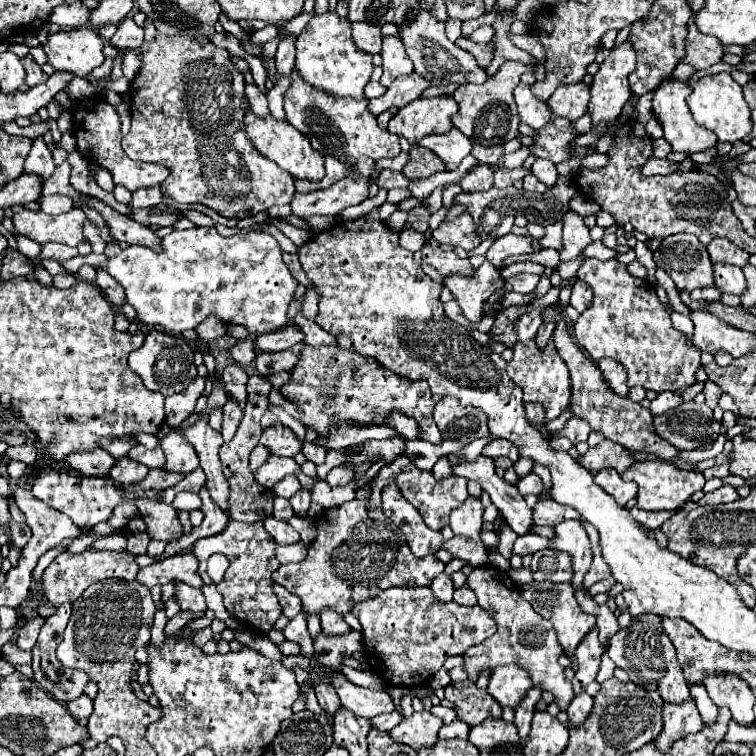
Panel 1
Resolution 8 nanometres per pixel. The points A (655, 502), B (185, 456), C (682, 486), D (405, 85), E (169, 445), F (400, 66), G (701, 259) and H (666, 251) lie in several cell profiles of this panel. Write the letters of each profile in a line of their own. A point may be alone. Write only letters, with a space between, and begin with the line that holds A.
A C
B E
D
F
G H

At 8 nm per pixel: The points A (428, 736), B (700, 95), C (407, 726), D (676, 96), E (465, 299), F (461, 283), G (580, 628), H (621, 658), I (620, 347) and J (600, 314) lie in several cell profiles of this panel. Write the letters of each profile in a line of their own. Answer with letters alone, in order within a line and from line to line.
A C
B
D
E F
G
H
I J

